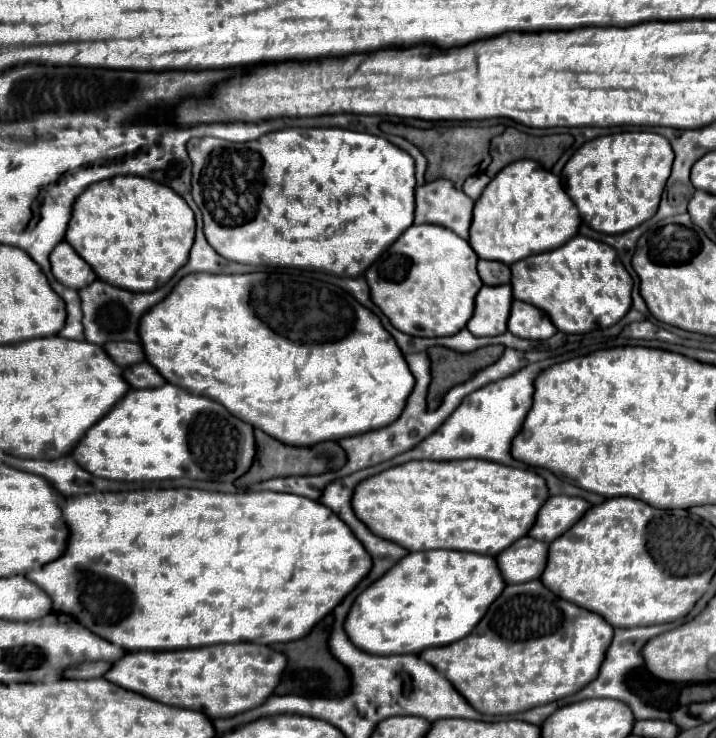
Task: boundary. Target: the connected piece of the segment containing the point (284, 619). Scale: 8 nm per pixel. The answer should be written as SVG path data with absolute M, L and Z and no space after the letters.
M141 489L141 491L125 491L125 493L91 493L89 497L67 497L65 499L65 521L69 521L69 553L61 557L61 561L53 561L53 565L45 565L45 569L33 569L27 573L35 585L41 585L49 597L53 597L53 611L73 615L87 629L93 629L99 637L121 645L127 653L149 649L149 651L169 651L169 649L187 649L187 647L203 647L215 643L237 643L251 641L261 645L271 643L287 643L305 637L311 629L327 617L347 593L351 593L361 579L371 571L373 561L369 553L363 549L361 541L353 537L351 529L335 515L331 509L325 509L319 501L311 501L307 497L291 495L291 493L275 493L275 491L253 491L253 493L215 493L201 489Z

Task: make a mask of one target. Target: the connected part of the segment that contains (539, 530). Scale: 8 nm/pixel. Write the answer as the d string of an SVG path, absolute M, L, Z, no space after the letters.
M567 495L549 497L547 503L539 509L537 521L531 527L529 535L551 543L565 531L569 531L585 515L589 507L591 505L581 497L567 497Z

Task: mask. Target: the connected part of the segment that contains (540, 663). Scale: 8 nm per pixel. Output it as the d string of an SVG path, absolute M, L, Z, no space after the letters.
M529 581L521 585L507 585L505 593L501 593L501 597L489 607L489 613L485 613L469 637L445 647L425 649L419 655L443 677L447 677L479 713L513 715L563 699L589 685L593 677L597 677L611 641L613 627L601 615L557 597L541 581Z

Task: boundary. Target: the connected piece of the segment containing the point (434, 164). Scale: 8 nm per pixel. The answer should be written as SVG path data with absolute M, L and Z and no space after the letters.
M385 123L383 129L387 133L393 135L401 135L407 141L411 141L413 145L417 145L423 155L427 157L427 173L425 179L433 181L433 179L449 179L453 181L453 185L457 185L457 189L463 187L465 179L471 177L473 173L481 173L487 169L487 165L491 163L491 155L489 155L489 143L495 135L493 127L461 127L461 125L453 125L453 127L433 127L433 129L417 129L411 125L403 125L403 123Z

